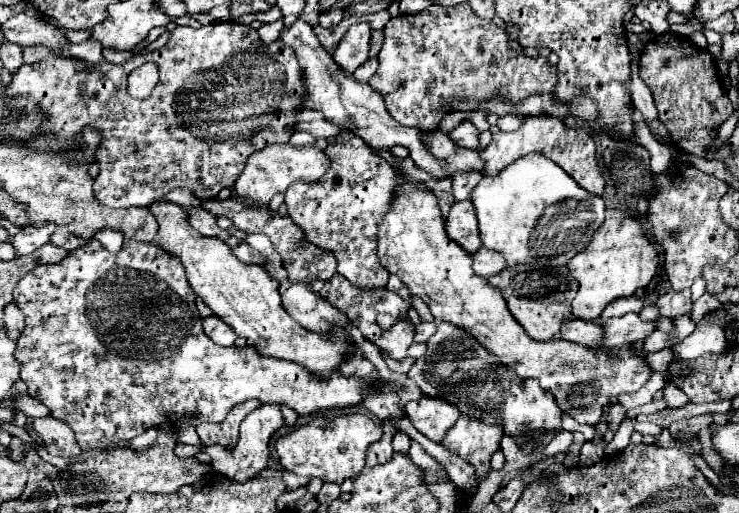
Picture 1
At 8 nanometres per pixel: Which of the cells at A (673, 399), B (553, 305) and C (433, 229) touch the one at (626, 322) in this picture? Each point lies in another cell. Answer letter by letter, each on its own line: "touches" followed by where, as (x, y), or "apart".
A: apart
B: apart
C: touches (612, 347)

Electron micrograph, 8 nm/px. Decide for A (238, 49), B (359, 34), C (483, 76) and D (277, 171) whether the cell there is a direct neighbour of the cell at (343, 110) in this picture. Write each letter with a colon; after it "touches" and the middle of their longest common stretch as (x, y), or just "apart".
A: touches (299, 65)
B: touches (339, 66)
C: touches (390, 113)
D: apart

